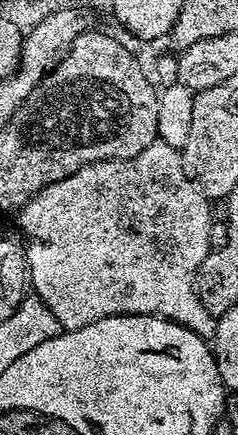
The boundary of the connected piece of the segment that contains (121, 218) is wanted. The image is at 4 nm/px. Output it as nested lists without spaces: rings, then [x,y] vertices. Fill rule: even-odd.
[[[164,139],[153,142],[151,147],[139,151],[139,155],[129,157],[125,161],[96,161],[93,165],[85,165],[79,171],[67,175],[62,181],[51,183],[45,189],[34,193],[20,206],[21,209],[21,229],[25,232],[25,237],[29,240],[29,245],[24,246],[25,264],[27,266],[27,277],[31,282],[31,289],[36,296],[59,319],[62,330],[82,329],[91,323],[95,323],[104,317],[123,317],[126,315],[152,315],[164,317],[166,321],[173,321],[176,325],[182,325],[185,329],[190,329],[195,335],[209,339],[217,331],[217,318],[212,317],[199,303],[197,289],[193,285],[193,280],[197,278],[199,267],[203,259],[211,251],[209,245],[209,205],[210,198],[198,189],[195,182],[186,175],[181,158],[181,149],[178,146],[168,145]]]

